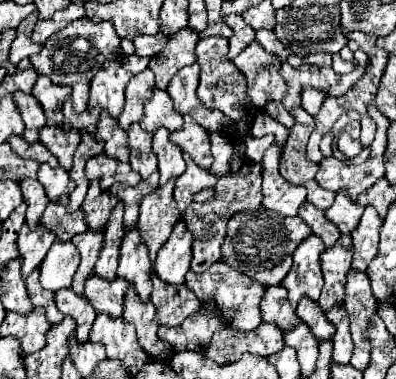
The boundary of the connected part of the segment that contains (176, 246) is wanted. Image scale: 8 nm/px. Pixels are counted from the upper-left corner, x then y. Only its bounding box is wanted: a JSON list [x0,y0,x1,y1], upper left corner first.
[153,221,191,285]

